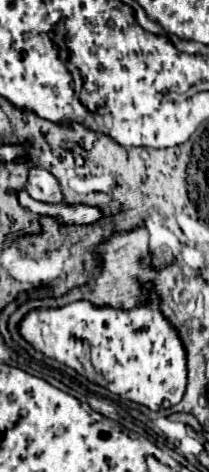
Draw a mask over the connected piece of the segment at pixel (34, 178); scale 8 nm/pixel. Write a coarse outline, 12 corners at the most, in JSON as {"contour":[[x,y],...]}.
{"contour":[[44,168],[28,170],[26,190],[34,200],[60,204],[58,180]]}

